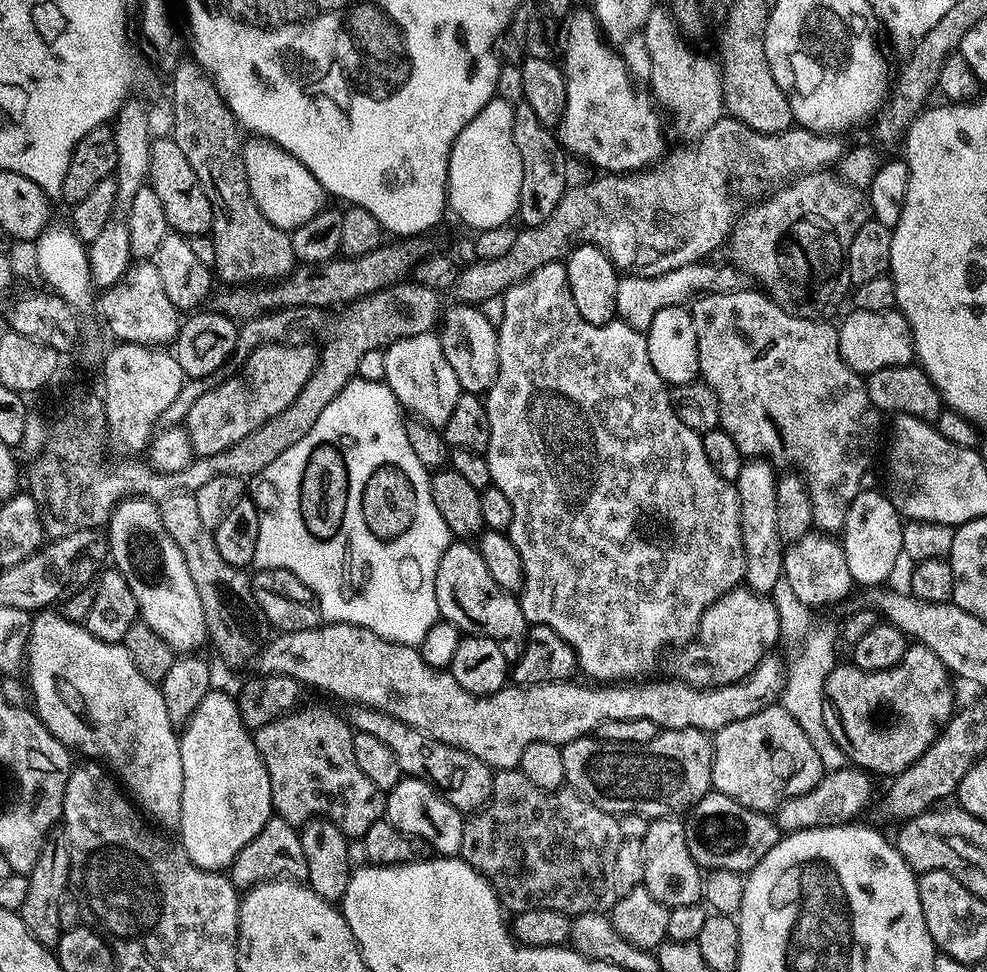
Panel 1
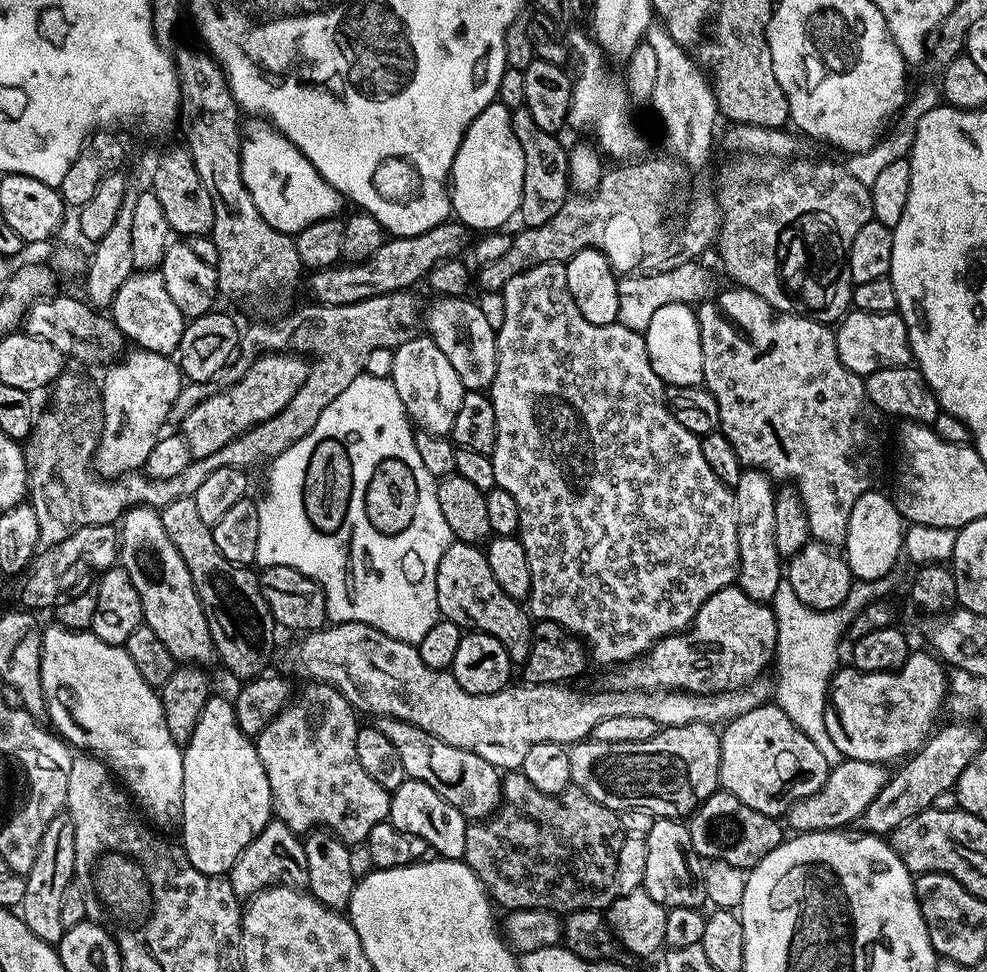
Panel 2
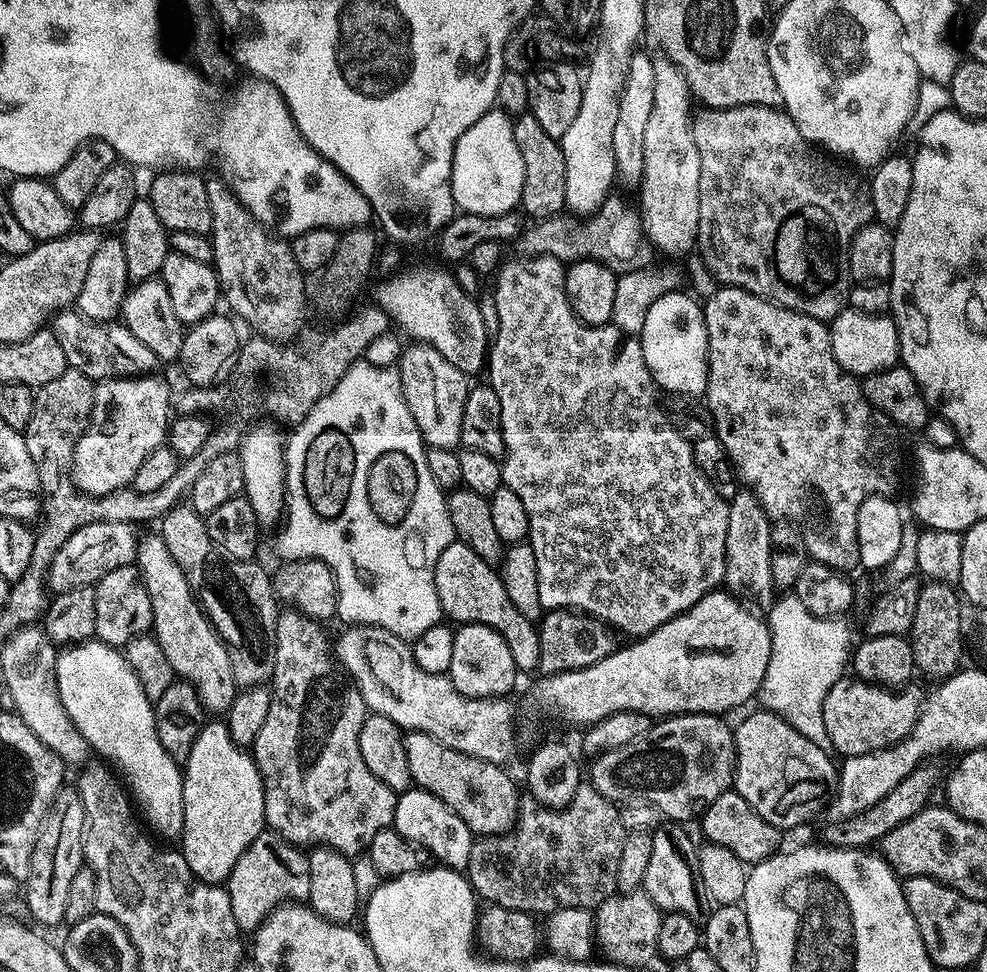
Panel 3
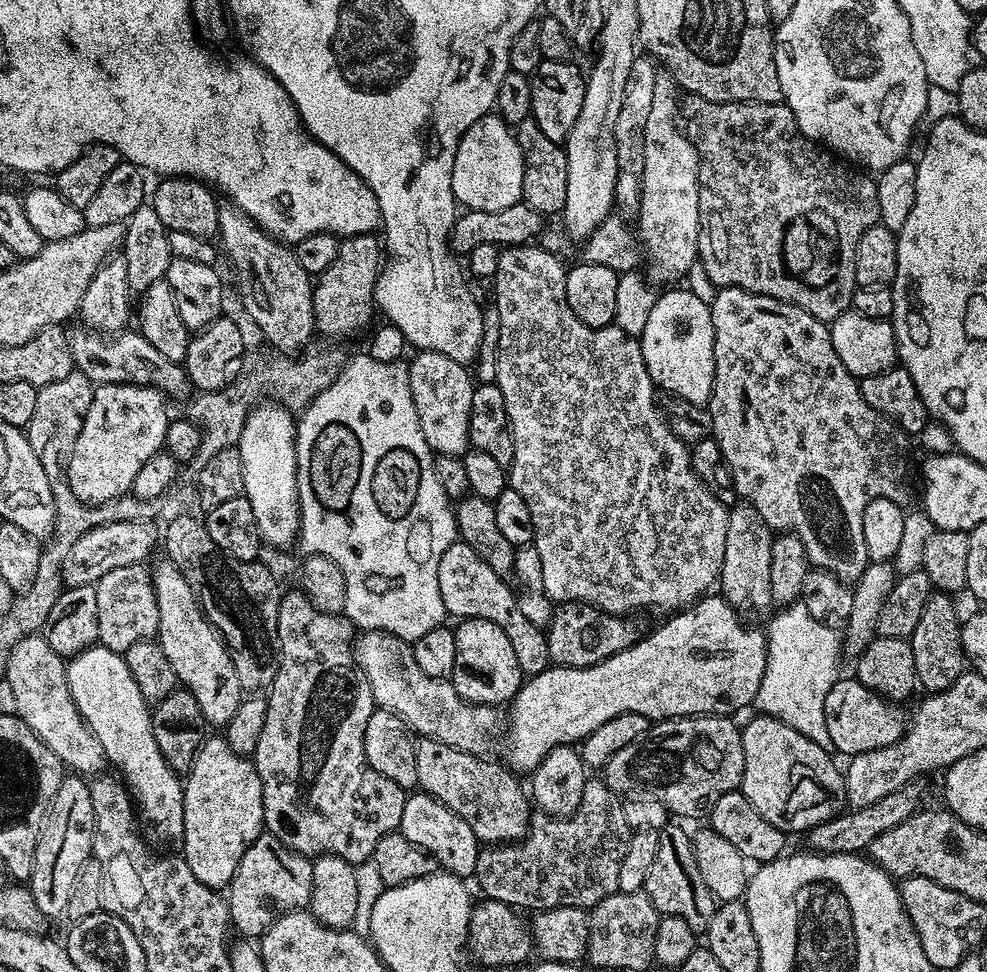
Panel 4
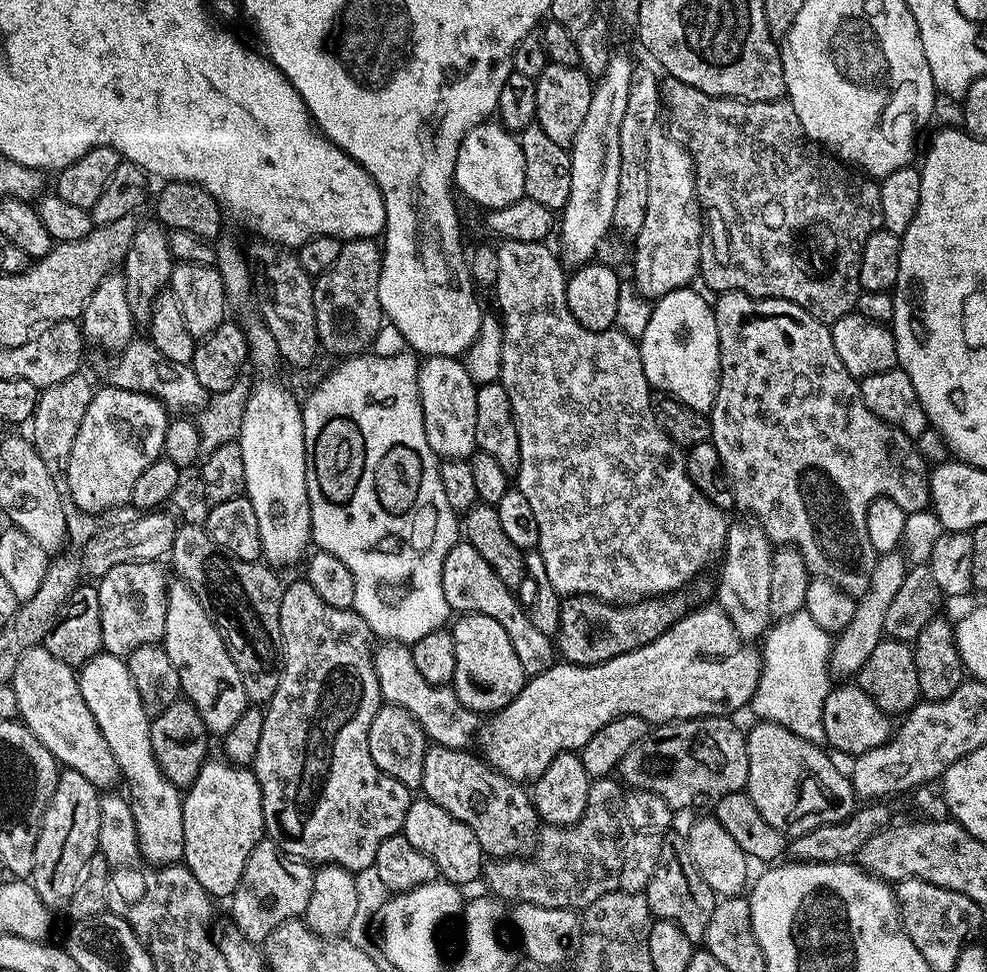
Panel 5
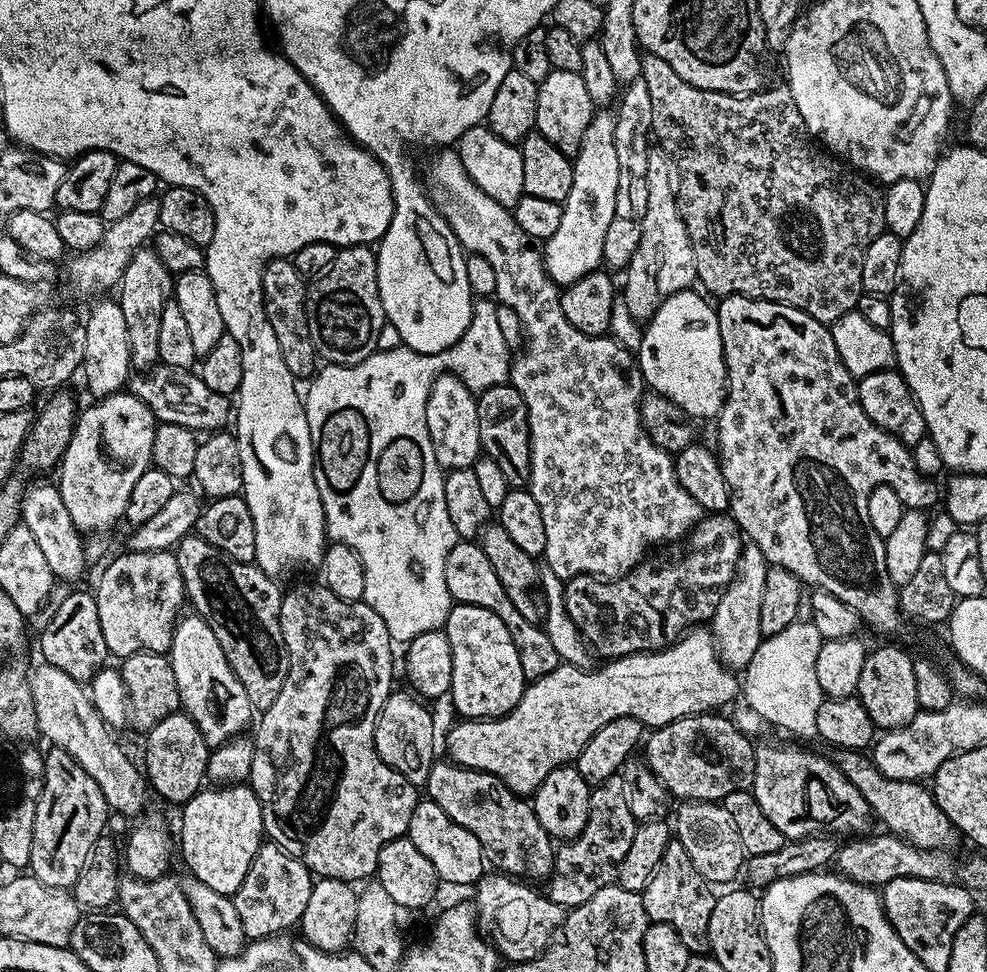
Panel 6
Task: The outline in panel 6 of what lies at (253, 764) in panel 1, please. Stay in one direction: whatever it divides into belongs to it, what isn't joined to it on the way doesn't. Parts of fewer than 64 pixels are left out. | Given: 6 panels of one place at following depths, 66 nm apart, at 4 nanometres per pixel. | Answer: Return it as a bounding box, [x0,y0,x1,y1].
[178,783,265,896]

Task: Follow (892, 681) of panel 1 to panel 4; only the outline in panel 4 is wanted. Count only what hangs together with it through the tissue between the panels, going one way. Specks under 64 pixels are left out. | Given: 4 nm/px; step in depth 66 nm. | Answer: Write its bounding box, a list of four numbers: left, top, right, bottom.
[826,678,906,758]

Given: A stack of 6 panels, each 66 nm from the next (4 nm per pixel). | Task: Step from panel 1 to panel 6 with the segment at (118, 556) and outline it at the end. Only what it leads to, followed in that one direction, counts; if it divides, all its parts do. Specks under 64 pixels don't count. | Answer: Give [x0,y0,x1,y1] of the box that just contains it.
[170,615,254,745]

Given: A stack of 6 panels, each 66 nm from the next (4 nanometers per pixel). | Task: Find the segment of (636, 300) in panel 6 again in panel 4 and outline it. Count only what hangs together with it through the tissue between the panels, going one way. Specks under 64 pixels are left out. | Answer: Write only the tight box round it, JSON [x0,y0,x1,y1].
[638,71,700,286]

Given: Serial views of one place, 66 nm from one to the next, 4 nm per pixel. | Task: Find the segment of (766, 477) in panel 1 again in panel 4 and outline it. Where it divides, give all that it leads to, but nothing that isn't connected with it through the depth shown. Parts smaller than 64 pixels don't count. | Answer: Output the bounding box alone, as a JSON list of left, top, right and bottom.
[718,502,773,622]

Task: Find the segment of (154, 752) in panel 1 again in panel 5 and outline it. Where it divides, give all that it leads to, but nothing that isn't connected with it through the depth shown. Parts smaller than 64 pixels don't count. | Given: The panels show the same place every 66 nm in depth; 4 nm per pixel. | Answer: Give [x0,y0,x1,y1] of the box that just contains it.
[78,654,184,868]

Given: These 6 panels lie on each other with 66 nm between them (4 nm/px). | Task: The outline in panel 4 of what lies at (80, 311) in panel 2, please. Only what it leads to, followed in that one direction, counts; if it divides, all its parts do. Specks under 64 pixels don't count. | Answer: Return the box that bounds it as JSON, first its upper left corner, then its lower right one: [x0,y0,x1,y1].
[68,330,190,398]

